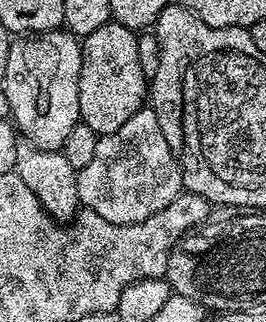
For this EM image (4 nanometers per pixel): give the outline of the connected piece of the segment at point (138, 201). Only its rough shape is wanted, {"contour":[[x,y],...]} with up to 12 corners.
{"contour":[[148,105],[100,136],[81,204],[141,223],[184,186]]}

